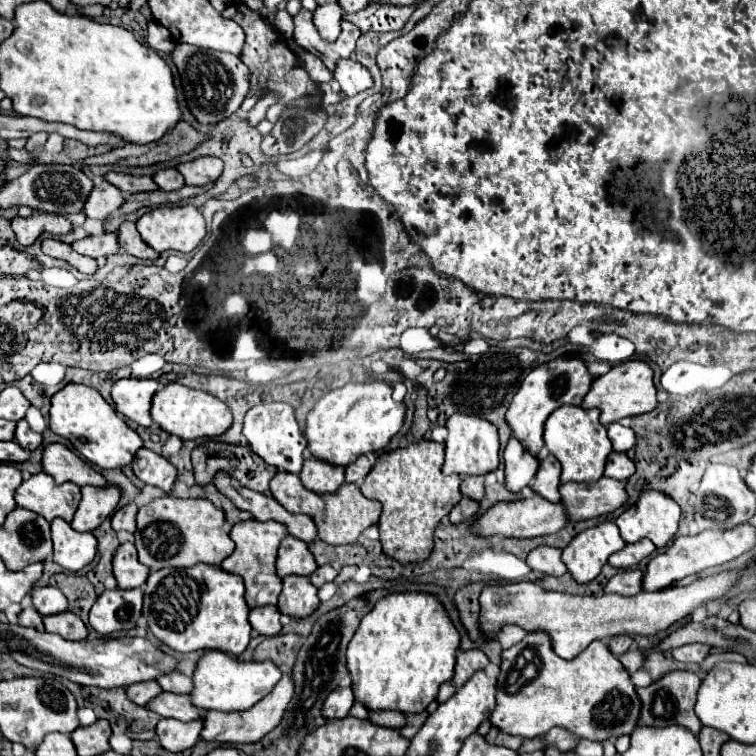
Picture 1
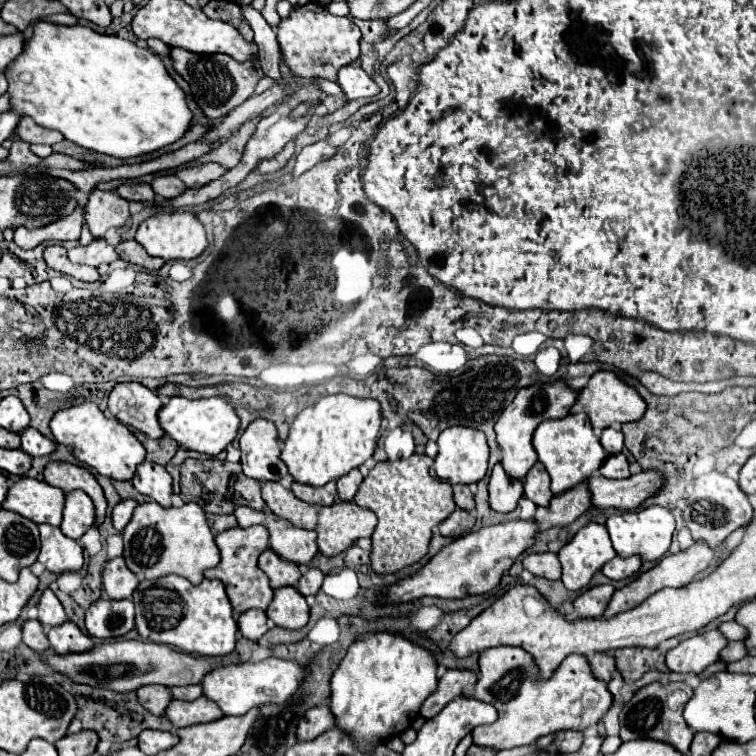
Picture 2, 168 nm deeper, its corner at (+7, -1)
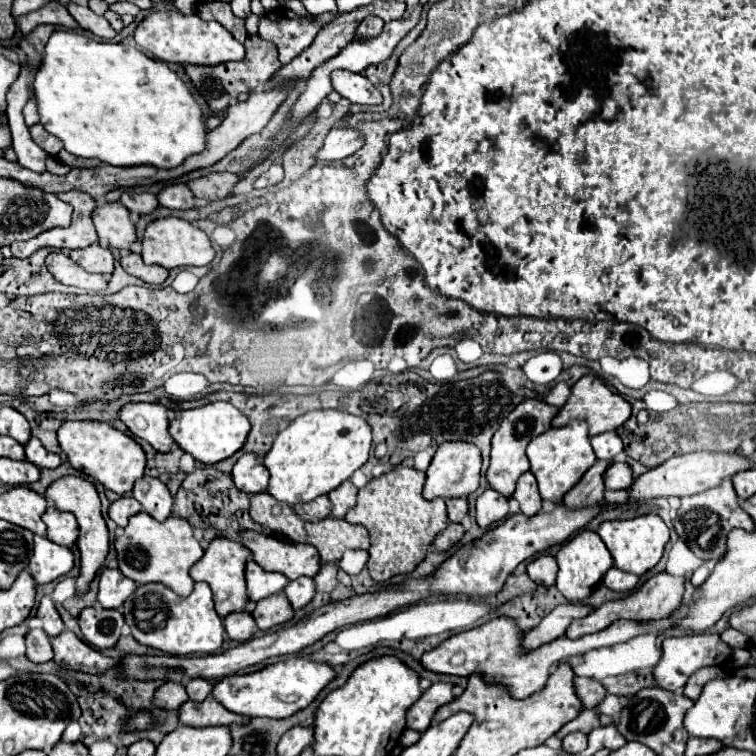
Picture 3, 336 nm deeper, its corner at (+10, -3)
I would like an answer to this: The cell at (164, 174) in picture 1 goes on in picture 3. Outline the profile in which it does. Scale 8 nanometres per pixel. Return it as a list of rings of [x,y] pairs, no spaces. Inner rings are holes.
[[[168,184],[158,192],[160,206],[174,208],[174,210],[188,210],[194,208],[194,194],[186,184]]]

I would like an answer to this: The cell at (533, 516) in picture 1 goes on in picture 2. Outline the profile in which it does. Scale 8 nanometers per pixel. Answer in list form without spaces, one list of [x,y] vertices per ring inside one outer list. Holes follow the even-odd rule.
[[[581,482],[579,486],[557,494],[551,498],[549,506],[537,508],[537,514],[533,520],[537,520],[541,526],[567,526],[573,520],[577,520],[585,510],[589,510],[591,504],[591,492],[587,482]]]

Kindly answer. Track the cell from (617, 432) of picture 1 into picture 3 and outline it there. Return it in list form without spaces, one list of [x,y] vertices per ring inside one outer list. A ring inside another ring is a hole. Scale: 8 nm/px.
[[[616,432],[598,434],[592,438],[592,448],[598,456],[598,460],[614,460],[622,454],[622,440]]]

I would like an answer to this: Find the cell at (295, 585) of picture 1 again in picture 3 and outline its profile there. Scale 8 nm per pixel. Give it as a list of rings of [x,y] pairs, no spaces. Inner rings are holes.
[[[280,592],[280,594],[272,594],[272,596],[256,602],[252,616],[256,620],[256,626],[266,632],[268,628],[274,628],[274,626],[280,626],[280,624],[286,624],[288,620],[292,620],[294,610],[290,608],[290,602],[286,600],[286,596],[282,596],[282,592]]]

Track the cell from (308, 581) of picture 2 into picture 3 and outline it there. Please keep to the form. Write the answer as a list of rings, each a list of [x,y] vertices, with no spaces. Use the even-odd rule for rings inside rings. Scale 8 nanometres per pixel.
[[[302,576],[302,578],[298,578],[298,580],[292,580],[292,582],[284,588],[284,594],[286,594],[286,598],[290,600],[290,604],[292,604],[294,610],[306,606],[306,604],[312,600],[314,592],[316,592],[316,584],[314,584],[312,578],[306,578],[306,576]]]

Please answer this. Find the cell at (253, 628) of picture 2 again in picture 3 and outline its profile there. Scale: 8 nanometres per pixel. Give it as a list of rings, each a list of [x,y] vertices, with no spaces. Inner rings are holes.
[[[234,612],[234,614],[226,616],[224,628],[226,628],[228,636],[236,642],[246,642],[256,632],[256,624],[254,624],[254,618],[250,612]]]

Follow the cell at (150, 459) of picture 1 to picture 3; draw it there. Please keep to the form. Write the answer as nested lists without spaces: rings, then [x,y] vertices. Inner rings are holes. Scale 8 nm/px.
[[[138,478],[132,488],[132,496],[142,504],[142,510],[158,522],[166,520],[172,514],[172,494],[158,478]]]

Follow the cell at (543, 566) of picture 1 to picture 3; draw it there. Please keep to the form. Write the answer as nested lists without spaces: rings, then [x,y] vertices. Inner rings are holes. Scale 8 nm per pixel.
[[[542,554],[538,558],[534,558],[528,566],[528,576],[536,582],[536,584],[542,584],[542,586],[552,586],[556,582],[556,572],[558,572],[558,566],[556,566],[556,558],[550,556],[550,554]]]

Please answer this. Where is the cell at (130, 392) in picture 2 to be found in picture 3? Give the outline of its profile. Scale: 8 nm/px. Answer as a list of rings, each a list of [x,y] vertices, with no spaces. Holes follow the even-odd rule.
[[[128,402],[120,408],[118,418],[134,436],[152,444],[158,452],[170,452],[174,440],[168,434],[166,406],[150,402]]]

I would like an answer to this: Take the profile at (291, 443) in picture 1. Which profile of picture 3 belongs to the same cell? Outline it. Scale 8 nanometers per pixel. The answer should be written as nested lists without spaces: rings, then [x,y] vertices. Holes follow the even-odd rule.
[[[246,452],[234,464],[232,480],[234,480],[236,488],[240,488],[244,492],[252,492],[252,494],[266,492],[270,472],[266,472],[266,466],[264,466],[264,462],[260,460],[260,456],[256,452]]]

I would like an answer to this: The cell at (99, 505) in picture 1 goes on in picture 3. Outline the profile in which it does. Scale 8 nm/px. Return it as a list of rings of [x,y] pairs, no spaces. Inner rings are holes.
[[[48,508],[42,516],[48,526],[48,538],[60,546],[74,546],[78,538],[78,522],[72,512],[60,512],[58,508]]]

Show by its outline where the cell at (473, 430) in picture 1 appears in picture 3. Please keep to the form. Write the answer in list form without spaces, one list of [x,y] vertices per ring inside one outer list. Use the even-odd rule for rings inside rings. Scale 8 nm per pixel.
[[[462,440],[454,442],[442,442],[426,470],[426,484],[424,484],[424,496],[428,500],[440,496],[440,498],[458,498],[468,496],[478,488],[480,480],[480,468],[482,468],[482,456],[474,444],[466,444]]]

